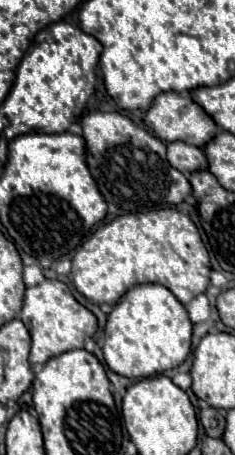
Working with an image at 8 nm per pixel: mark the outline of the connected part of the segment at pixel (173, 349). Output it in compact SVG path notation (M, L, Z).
M139 284L113 306L107 326L103 354L107 366L127 378L149 378L177 368L191 352L193 322L185 306L161 284Z

